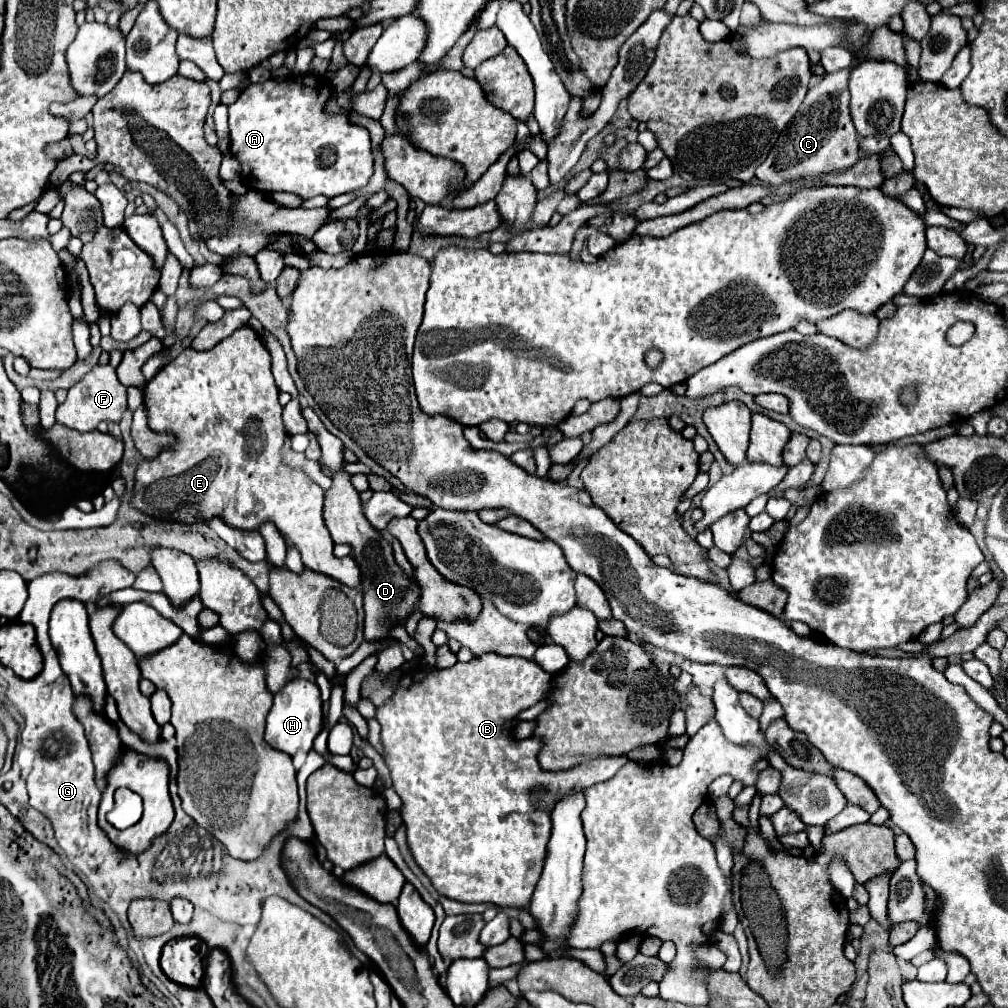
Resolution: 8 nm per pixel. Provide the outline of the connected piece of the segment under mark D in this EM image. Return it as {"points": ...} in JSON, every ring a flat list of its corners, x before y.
{"points":[[311,407,303,409,303,417,309,425,309,431,317,437,319,445,321,445,321,463,333,473,333,485,331,489,325,493,325,507,323,507,323,517,325,517,325,525,331,531,331,537,335,543,349,543,353,547,353,557,357,559,361,573,363,573,363,595,365,595,365,639,375,641,375,639,387,639,389,629,393,627,393,623,405,623,405,617,417,609,419,603,419,587,415,583,415,579,405,577,403,571,399,569,399,565,393,559,393,549,391,543,387,539,383,539,373,525,367,521,367,517,363,517,363,507,361,507,361,499,359,499,359,491,353,487,351,483,351,475,347,471,343,471,345,459,343,459,343,443,341,439,337,439,335,435,331,435,321,419,315,415,315,411]]}

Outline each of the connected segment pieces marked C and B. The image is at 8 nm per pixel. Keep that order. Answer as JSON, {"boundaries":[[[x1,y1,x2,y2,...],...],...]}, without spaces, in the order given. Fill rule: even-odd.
{"boundaries":[[[851,67,839,69,835,73,827,73,819,85,811,87,801,103,797,115,791,119,787,129,779,135,779,141,771,149,769,157,759,165,757,177,763,183,781,185,785,181,797,179,811,179,831,171,845,171,859,161,859,147,857,147,857,133,849,115,849,81],[855,143,855,153,851,149]],[[489,653,483,657,473,657,469,663,455,663,449,669,413,669,411,675,403,675,399,679,399,689,395,689,395,697,391,697,391,701,387,701,387,705,383,705,383,709,377,709,375,719,381,725,381,745,383,745,383,759,387,763,387,767,391,769,391,779,393,779,393,787,395,793,401,797,403,801,403,809,401,809,401,817,403,823,407,827,407,841,411,847,411,853,415,857,415,861,419,863,419,867,429,875,433,887,455,901,463,901,463,903,495,903,501,907,517,907,517,909,527,909,533,889,541,877,541,869,543,869,543,861,545,861,545,847,551,835,551,809,555,807,555,803,559,801,561,795,575,791,575,789,587,789,599,781,607,781,611,779,617,769,621,765,627,763,627,757,595,757,595,759,585,759,581,761,581,765,573,765,571,769,563,769,563,771,545,771,541,769,537,755,543,747,541,737,529,737,529,739,515,739,513,731,515,731,515,723,517,723,517,715,529,707,533,707,537,701,545,699,549,693,549,679,551,675,545,673,533,659,519,659,519,657,499,657,497,653]]]}

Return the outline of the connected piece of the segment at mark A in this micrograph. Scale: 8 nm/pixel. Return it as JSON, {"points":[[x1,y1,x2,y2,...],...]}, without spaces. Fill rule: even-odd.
{"points":[[305,73,299,77,285,77,283,81,267,79,253,83,241,91,239,99,229,105,229,129,231,129,231,153,241,163,243,183,251,183,261,193,287,191,301,195,303,199,315,195,335,197,351,193,367,185,373,175,373,153,369,131,363,125,353,125,349,113,329,113,327,103,333,95,325,77]]}

